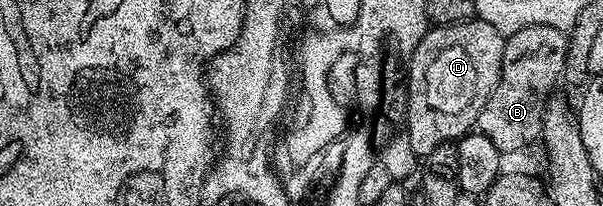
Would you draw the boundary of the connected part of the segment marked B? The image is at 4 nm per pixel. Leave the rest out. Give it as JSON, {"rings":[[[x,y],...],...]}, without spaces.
{"rings":[[[545,24],[521,28],[521,32],[506,35],[503,44],[503,67],[497,84],[481,108],[478,133],[489,136],[504,155],[523,150],[540,141],[547,100],[552,97],[555,81],[563,77],[567,55],[567,34]]]}

